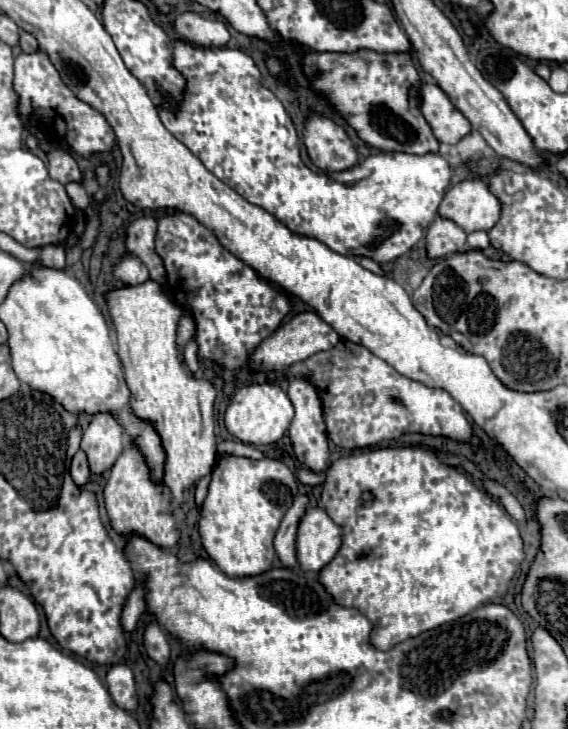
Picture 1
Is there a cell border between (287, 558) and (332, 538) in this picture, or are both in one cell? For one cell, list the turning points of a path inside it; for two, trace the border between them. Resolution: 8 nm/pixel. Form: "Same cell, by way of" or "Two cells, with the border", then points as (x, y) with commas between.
Two cells, with the border (298, 568), (298, 561), (296, 556), (296, 538), (298, 533), (298, 526), (300, 520), (304, 517), (304, 514), (306, 513), (307, 507), (309, 506)

